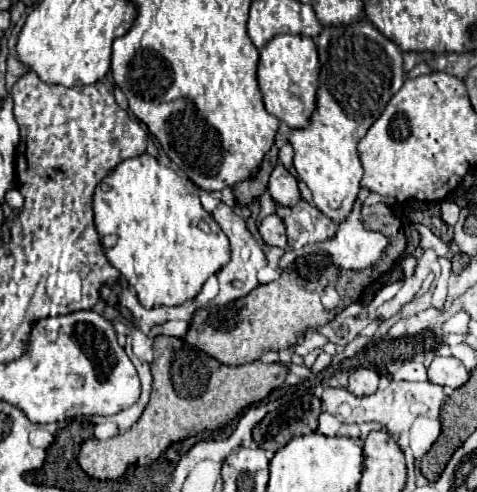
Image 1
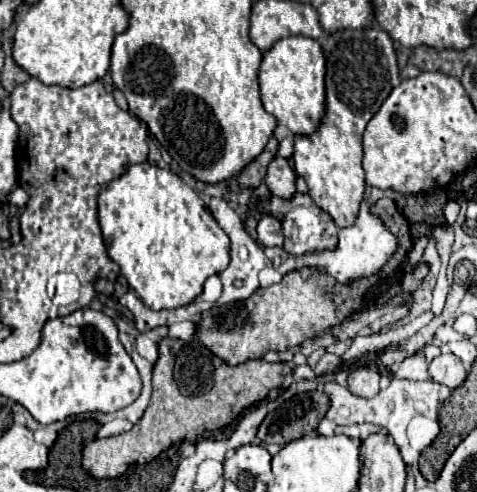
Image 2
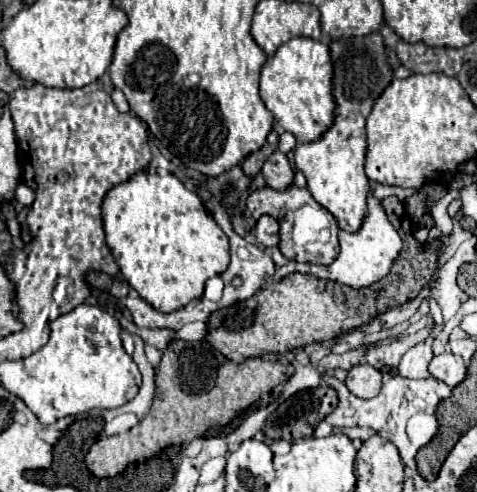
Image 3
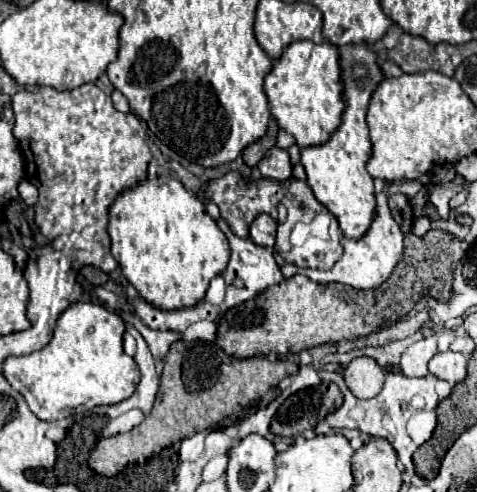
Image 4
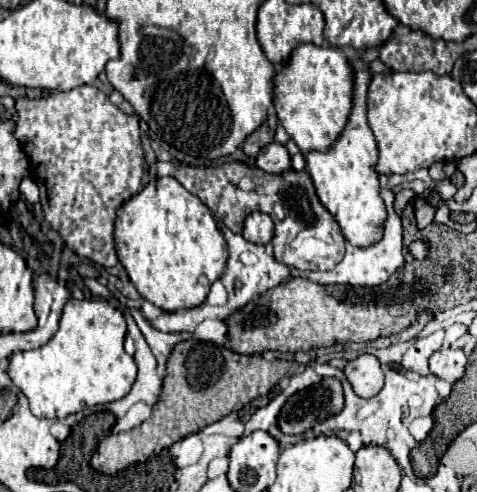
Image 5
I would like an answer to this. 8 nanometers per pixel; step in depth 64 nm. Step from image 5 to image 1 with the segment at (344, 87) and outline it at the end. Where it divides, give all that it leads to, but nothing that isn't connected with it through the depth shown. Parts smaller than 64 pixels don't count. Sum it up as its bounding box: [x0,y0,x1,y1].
[258,34,320,130]

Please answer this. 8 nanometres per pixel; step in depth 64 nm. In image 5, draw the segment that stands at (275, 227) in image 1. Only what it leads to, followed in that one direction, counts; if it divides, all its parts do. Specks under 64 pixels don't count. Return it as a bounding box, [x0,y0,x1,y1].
[242,212,274,244]

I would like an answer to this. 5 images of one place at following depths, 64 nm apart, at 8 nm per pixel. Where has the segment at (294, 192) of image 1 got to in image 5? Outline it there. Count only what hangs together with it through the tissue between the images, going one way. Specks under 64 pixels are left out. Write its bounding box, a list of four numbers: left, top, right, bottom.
[256,144,290,174]

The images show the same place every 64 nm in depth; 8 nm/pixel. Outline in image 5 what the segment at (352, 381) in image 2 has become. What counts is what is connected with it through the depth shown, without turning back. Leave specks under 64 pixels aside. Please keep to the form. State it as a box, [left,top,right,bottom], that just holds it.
[344,354,384,398]

